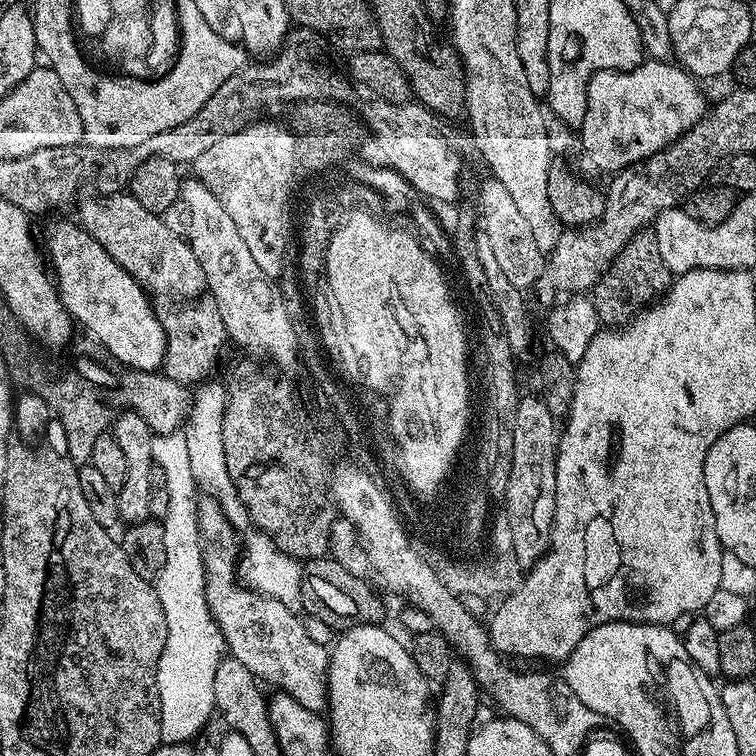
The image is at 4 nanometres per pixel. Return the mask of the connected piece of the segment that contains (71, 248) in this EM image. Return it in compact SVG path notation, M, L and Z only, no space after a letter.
M54 221L45 230L42 244L54 269L56 293L72 315L73 321L77 325L84 324L85 330L118 363L125 364L125 369L138 372L163 369L168 345L164 326L161 317L156 317L156 312L152 309L153 301L149 293L141 288L140 283L126 274L126 270L122 270L122 266L118 266L118 262L114 262L114 258L110 258L110 254L106 254L100 243L79 223Z

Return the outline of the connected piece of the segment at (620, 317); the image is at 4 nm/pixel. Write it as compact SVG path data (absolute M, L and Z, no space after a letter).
M651 227L644 228L618 254L618 258L604 274L604 279L596 285L591 297L596 313L604 326L624 326L633 320L649 304L661 299L672 284L674 274L662 262L658 254L658 238Z

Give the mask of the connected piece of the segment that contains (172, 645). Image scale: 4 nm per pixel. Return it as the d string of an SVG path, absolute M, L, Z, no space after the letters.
M177 430L165 436L152 437L152 462L164 475L164 492L168 495L168 509L162 515L166 538L165 568L154 581L158 602L166 610L166 646L156 667L156 685L160 699L160 738L165 744L188 744L203 730L208 719L216 712L214 702L214 674L220 661L225 659L226 645L218 622L212 619L204 593L204 546L200 538L200 514L198 511L198 487L190 468L189 451L183 431Z

